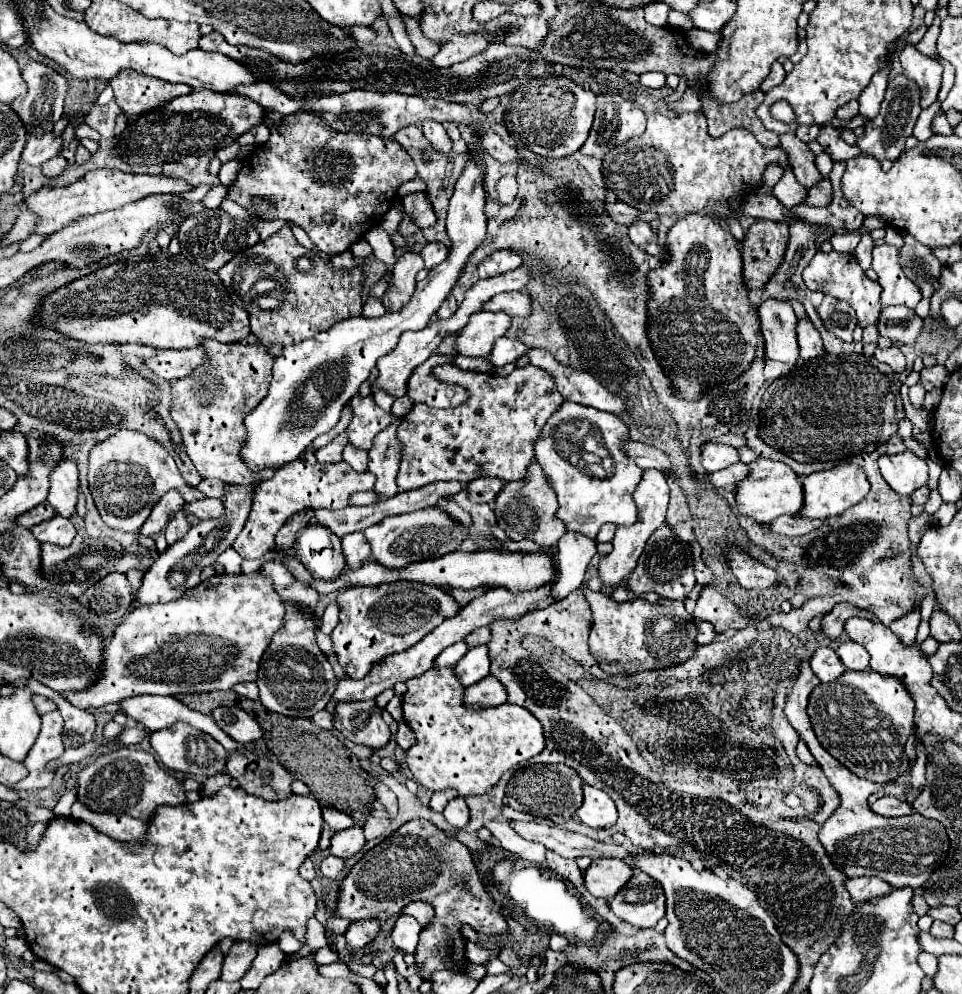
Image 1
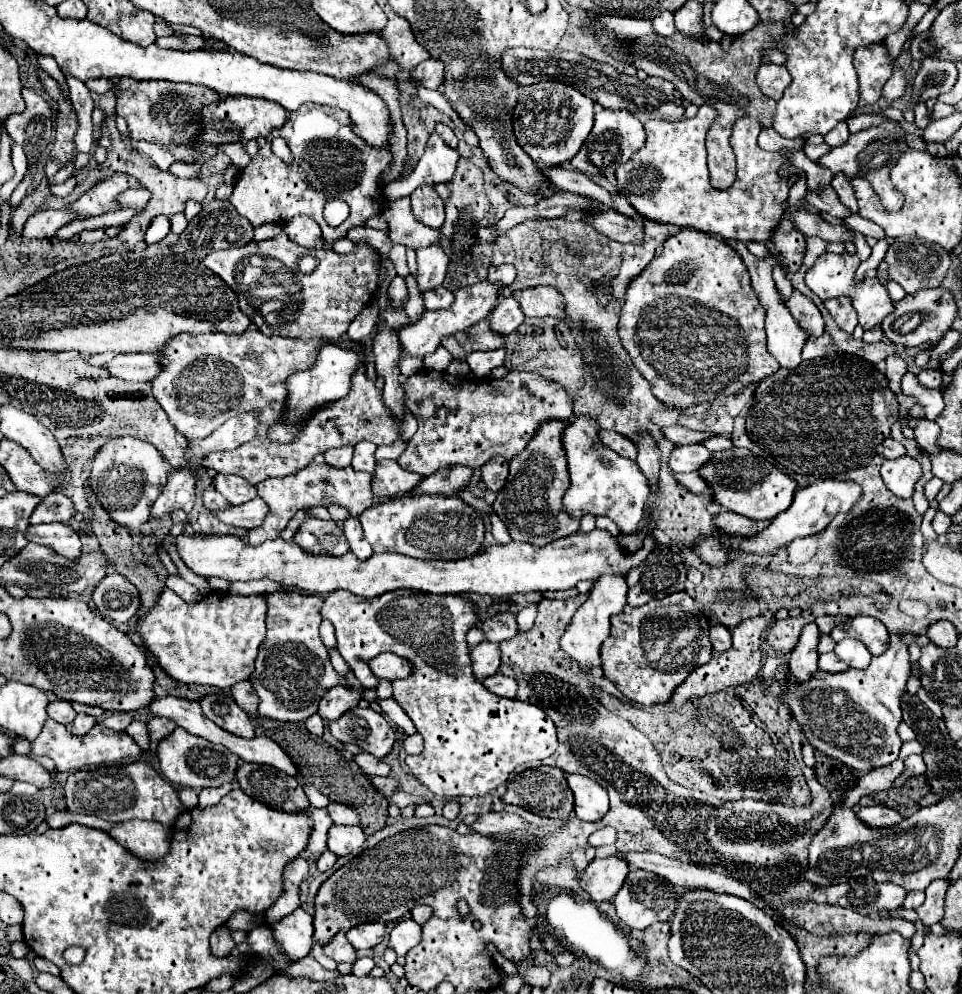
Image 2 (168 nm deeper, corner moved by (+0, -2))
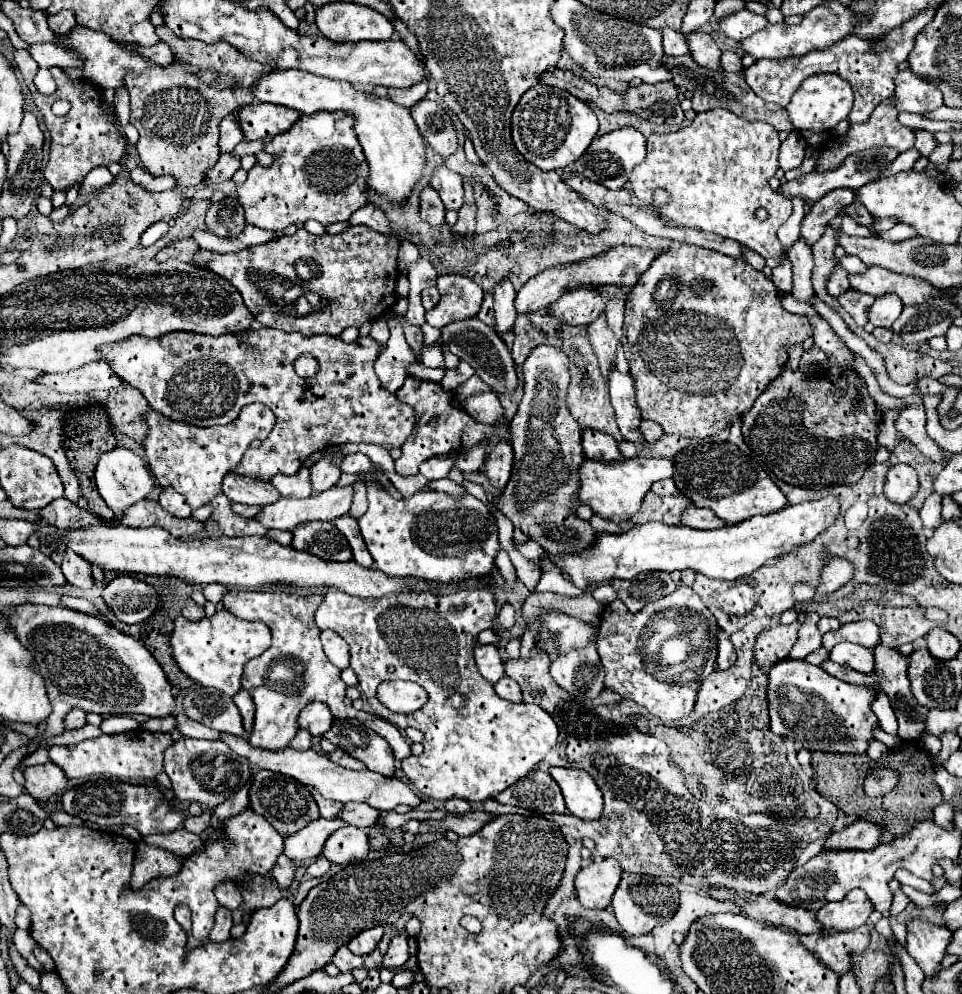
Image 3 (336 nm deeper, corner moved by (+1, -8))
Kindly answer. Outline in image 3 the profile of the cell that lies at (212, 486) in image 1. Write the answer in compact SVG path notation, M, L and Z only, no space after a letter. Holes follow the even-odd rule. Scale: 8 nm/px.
M228 473L222 481L222 493L232 503L244 505L268 505L280 499L278 491L264 481L250 481L248 477L238 477L236 473Z

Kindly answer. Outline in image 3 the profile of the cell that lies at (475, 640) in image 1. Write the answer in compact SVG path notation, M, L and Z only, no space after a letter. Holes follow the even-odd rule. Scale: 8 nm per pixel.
M504 605L496 619L498 619L500 629L506 629L506 631L512 629L512 625L514 625L514 609L512 609L512 605Z

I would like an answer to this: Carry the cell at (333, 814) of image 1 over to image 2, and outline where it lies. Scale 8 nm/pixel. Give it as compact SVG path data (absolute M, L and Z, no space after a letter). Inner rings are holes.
M329 803L329 815L337 825L359 825L359 815L345 803Z

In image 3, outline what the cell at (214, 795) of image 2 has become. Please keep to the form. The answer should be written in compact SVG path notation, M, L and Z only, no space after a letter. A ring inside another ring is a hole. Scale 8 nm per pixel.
M212 809L202 811L202 813L196 815L196 817L188 815L188 817L184 819L184 829L190 831L190 833L198 833L198 835L200 835L204 829L210 827L210 819L212 819Z

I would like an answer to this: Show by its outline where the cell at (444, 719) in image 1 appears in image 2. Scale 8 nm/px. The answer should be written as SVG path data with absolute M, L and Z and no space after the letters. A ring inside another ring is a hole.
M347 591L331 593L323 607L321 617L329 619L337 631L337 651L353 669L355 677L367 689L375 689L381 681L377 679L367 661L377 657L383 651L391 651L395 655L405 657L411 663L411 675L405 679L393 679L393 699L403 707L403 711L415 723L419 735L425 739L425 749L421 755L407 755L405 765L411 775L425 785L431 793L443 797L483 797L493 789L507 783L509 775L517 765L527 761L545 759L557 749L557 733L553 721L547 713L519 699L505 699L487 689L475 679L469 659L467 631L477 625L477 605L463 595L431 595L419 591L389 591L385 595L363 599Z

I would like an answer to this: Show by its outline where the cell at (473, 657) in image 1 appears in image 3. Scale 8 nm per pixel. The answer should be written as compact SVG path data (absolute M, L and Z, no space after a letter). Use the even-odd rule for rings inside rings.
M478 645L474 649L474 659L480 675L486 681L496 683L500 677L504 677L504 663L500 659L496 645Z

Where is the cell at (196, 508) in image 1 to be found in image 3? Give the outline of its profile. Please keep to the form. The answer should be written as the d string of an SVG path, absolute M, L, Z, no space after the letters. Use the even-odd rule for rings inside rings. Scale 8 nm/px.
M352 485L330 487L324 493L312 495L308 499L278 499L276 503L264 505L254 517L268 529L292 531L298 523L306 521L334 521L348 513L352 503Z

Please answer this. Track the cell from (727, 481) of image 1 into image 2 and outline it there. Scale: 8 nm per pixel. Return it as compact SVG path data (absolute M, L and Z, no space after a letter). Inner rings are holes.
M675 473L675 481L679 485L683 485L685 489L689 489L691 493L703 493L703 491L707 491L707 487L703 487L701 477L697 473Z

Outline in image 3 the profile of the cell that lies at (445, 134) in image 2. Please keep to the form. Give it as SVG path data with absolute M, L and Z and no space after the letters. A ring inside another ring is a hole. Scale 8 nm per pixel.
M424 99L416 103L412 107L412 119L416 121L420 135L432 145L438 155L450 157L456 151L456 133L452 121L436 101Z

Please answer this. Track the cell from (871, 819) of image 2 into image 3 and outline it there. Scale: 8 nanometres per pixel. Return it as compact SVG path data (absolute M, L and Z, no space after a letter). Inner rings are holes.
M856 819L842 831L836 831L824 843L824 849L874 849L880 843L882 829L870 821Z

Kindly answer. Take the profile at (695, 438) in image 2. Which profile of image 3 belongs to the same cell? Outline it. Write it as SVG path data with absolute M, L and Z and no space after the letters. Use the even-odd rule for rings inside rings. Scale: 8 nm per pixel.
M644 419L644 421L640 423L640 429L644 431L642 435L644 435L646 439L650 439L650 441L658 441L658 439L662 439L662 435L664 435L662 427L660 427L656 421L648 421L648 419Z

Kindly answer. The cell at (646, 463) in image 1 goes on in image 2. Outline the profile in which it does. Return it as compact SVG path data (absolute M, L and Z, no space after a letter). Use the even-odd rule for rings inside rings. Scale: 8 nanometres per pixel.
M599 431L599 441L613 449L615 453L619 453L621 457L627 457L627 459L635 459L637 457L637 449L635 449L635 443L621 435L621 433L615 433L615 431Z

